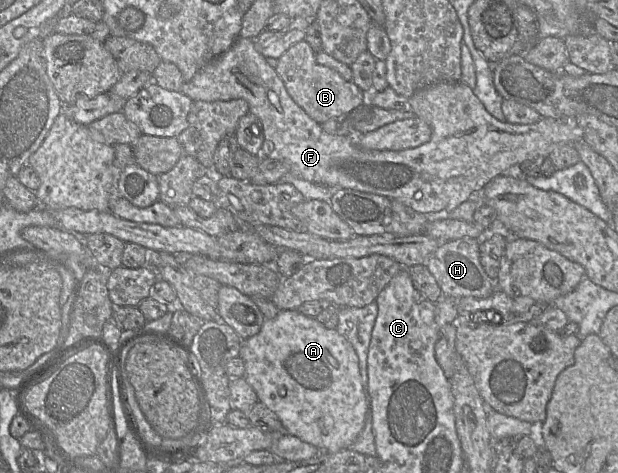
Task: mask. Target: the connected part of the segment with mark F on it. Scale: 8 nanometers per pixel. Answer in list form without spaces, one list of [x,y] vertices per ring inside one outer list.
[[[239,37],[233,43],[233,45],[223,54],[214,58],[213,60],[206,63],[201,69],[194,75],[194,77],[188,81],[184,82],[180,90],[184,95],[188,96],[192,101],[227,101],[233,99],[243,99],[248,103],[249,112],[254,114],[261,122],[263,131],[263,143],[260,151],[260,158],[271,158],[276,160],[285,161],[290,166],[290,176],[298,177],[300,179],[306,180],[308,182],[323,185],[330,188],[347,188],[354,189],[361,192],[373,193],[388,198],[398,200],[405,205],[411,207],[413,210],[422,213],[433,213],[439,212],[441,210],[446,210],[451,212],[455,210],[460,204],[466,201],[470,195],[488,184],[493,178],[503,175],[504,172],[509,170],[512,166],[521,164],[524,161],[536,160],[538,158],[548,157],[550,153],[557,148],[565,144],[574,145],[575,142],[583,139],[584,132],[581,127],[578,126],[575,119],[552,119],[552,118],[542,118],[539,122],[534,124],[512,124],[506,121],[501,122],[495,117],[493,117],[481,103],[481,101],[476,97],[474,91],[466,84],[459,82],[441,82],[436,84],[431,84],[417,90],[410,98],[410,111],[412,111],[417,117],[425,121],[432,130],[431,139],[416,148],[410,148],[400,151],[391,150],[366,150],[357,145],[357,141],[353,139],[353,135],[344,134],[327,134],[321,127],[321,124],[313,120],[288,94],[281,78],[275,71],[275,68],[271,67],[267,62],[266,58],[262,56],[255,48],[253,39]]]

